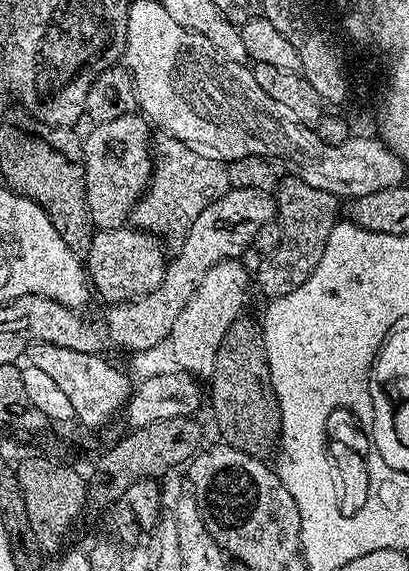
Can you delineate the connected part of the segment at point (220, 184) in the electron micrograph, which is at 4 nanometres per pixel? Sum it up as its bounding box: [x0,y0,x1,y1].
[128,142,229,241]

